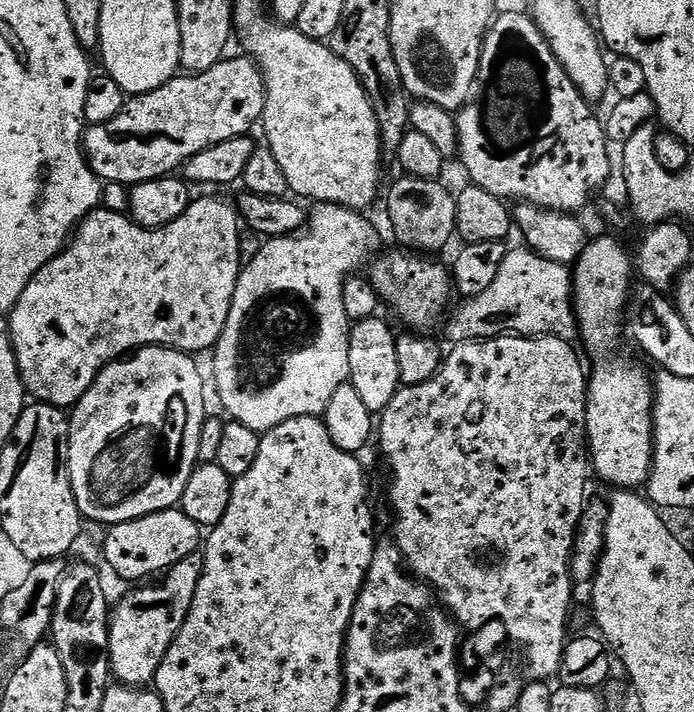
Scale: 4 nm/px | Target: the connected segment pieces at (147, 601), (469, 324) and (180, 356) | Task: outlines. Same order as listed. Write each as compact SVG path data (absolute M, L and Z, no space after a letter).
M203 555L188 556L163 573L161 584L148 582L133 587L136 588L133 592L126 593L117 604L115 601L108 625L108 659L112 661L113 677L121 685L139 688L155 681L158 666L162 666L162 658L166 658L166 650L170 650L190 614L203 573Z
M531 250L524 252L509 251L498 270L498 278L482 294L465 299L464 305L447 317L448 336L453 345L465 344L467 340L490 340L493 336L515 334L518 336L561 336L569 342L578 336L574 289L569 269L563 264L542 258Z
M153 346L139 349L106 365L96 375L96 381L90 386L90 390L86 390L84 397L71 409L68 426L68 477L72 483L76 505L85 521L93 520L96 524L111 526L137 520L155 512L165 512L166 509L179 505L182 494L186 490L186 482L190 482L192 471L202 460L200 439L204 436L204 380L200 377L199 366L192 360L195 359L189 353L179 352L173 348Z

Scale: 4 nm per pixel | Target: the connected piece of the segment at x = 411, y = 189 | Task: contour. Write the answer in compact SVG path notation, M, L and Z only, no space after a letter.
M402 176L388 192L386 212L399 247L420 254L436 254L455 237L457 222L456 199L437 179L414 179Z

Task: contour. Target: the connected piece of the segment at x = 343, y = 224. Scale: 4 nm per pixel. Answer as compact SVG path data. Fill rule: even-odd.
M316 204L313 209L307 213L303 230L291 236L269 239L262 244L254 262L241 267L230 314L214 349L216 357L212 360L212 376L216 379L216 396L221 406L232 415L229 417L235 423L261 434L294 418L323 417L326 406L330 406L330 398L338 394L338 386L350 380L350 321L342 302L342 290L348 277L357 271L356 267L377 251L375 248L380 244L380 236L375 226L364 217L367 215L355 208ZM272 288L296 288L296 292L304 292L304 296L316 304L322 326L320 340L316 340L316 348L312 348L312 352L305 356L292 356L288 372L284 372L284 380L280 380L272 392L251 396L249 392L240 392L242 361L236 356L236 340L257 311L263 292L272 292Z

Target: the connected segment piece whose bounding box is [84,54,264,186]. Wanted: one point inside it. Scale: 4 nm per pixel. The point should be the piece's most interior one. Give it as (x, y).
(159, 131)

